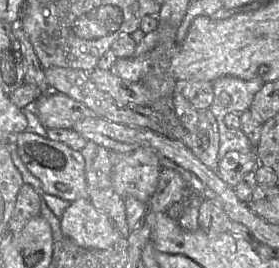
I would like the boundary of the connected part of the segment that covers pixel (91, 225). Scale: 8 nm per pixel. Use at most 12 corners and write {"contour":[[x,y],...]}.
{"contour":[[86,198],[60,218],[64,237],[104,250],[121,238],[107,215]]}

